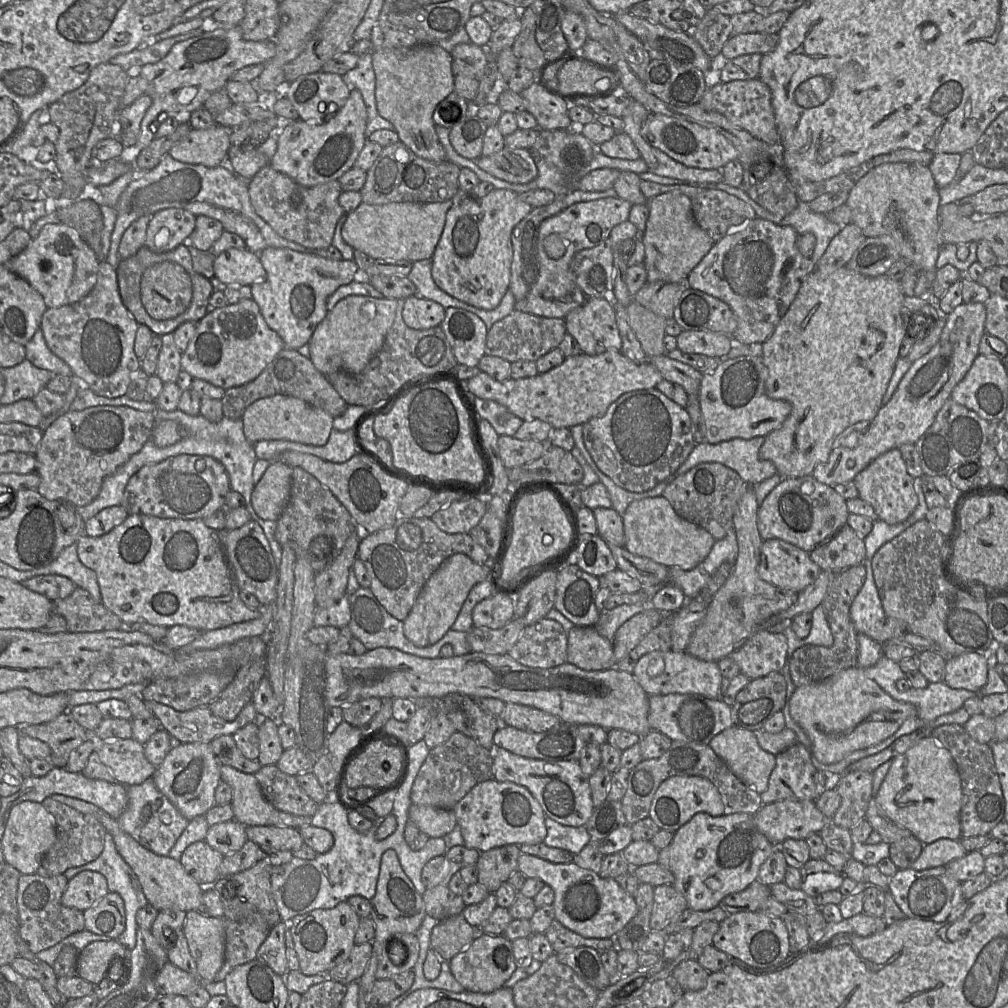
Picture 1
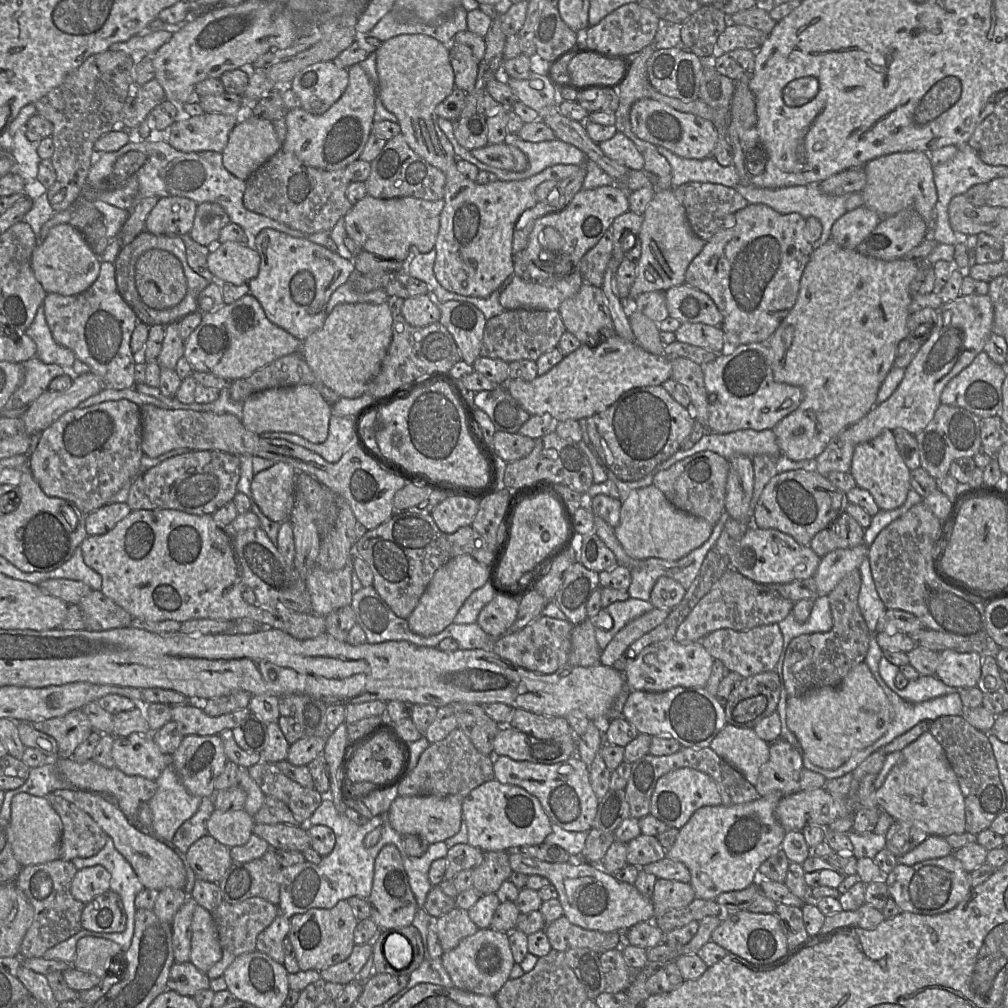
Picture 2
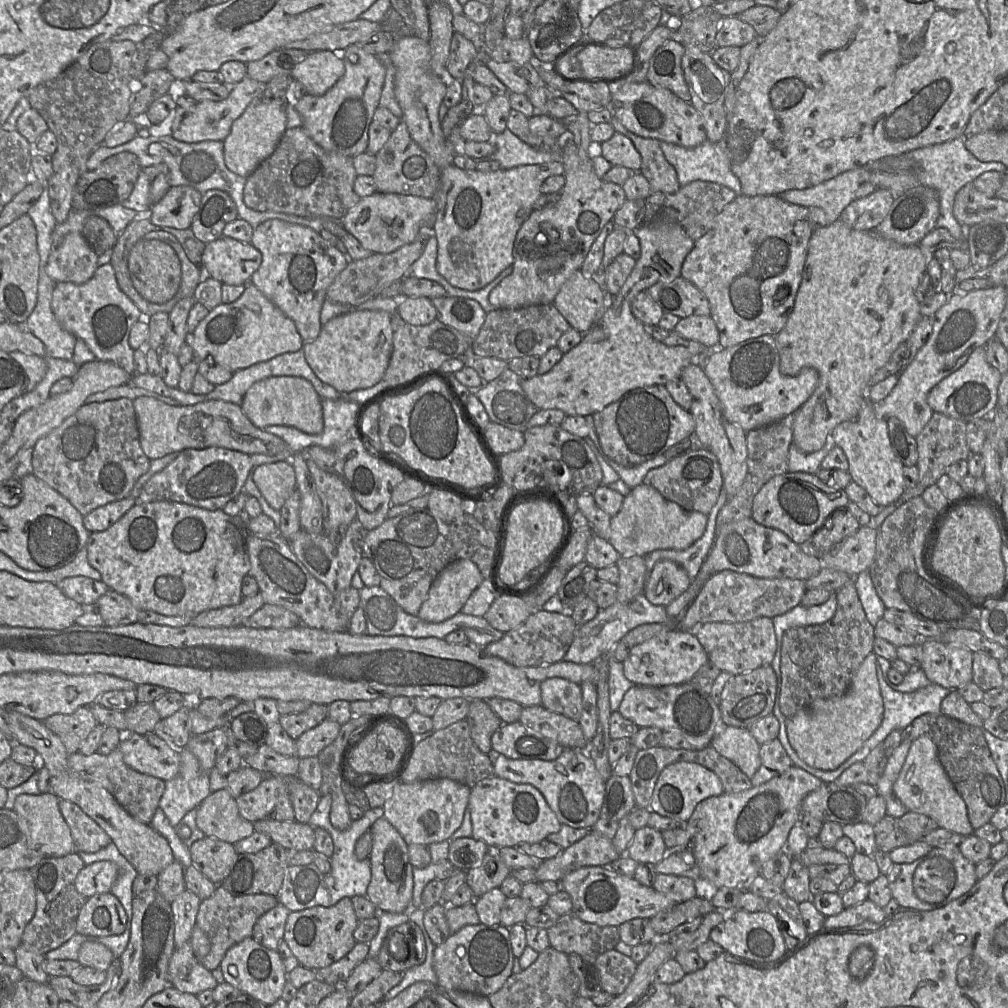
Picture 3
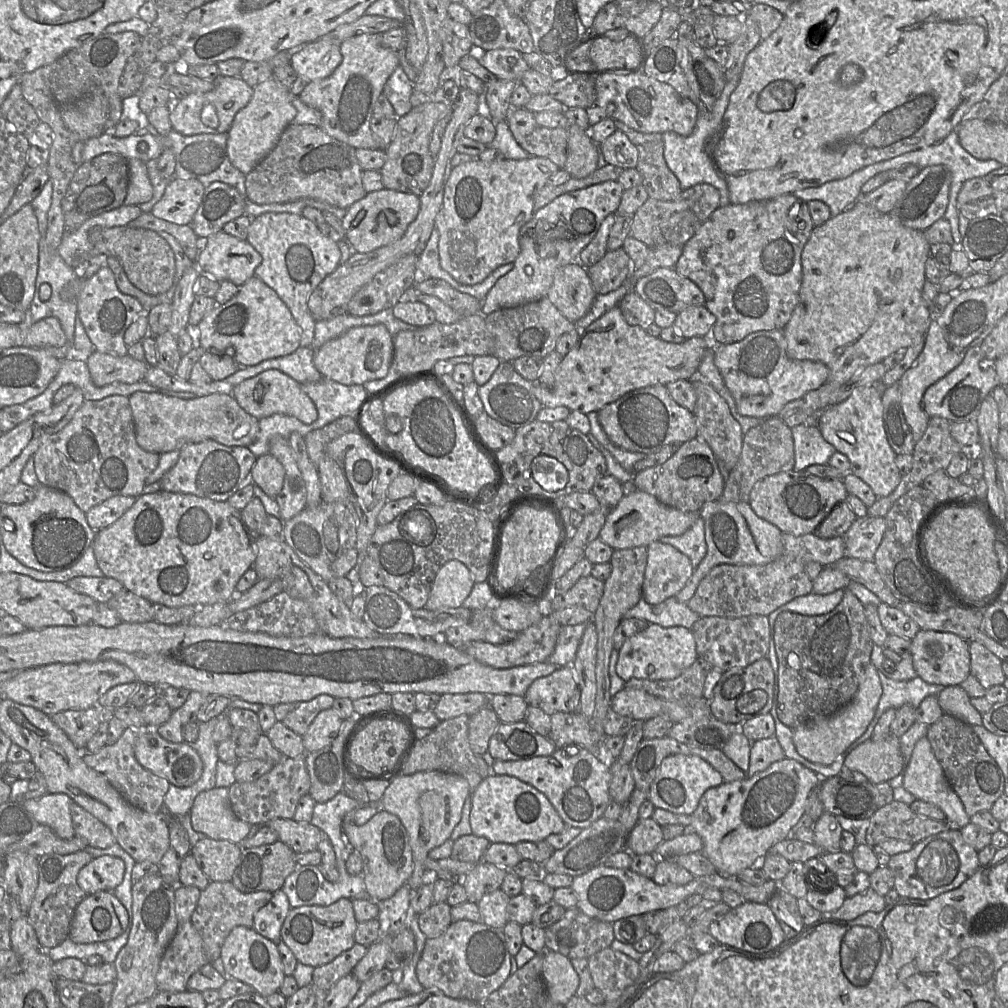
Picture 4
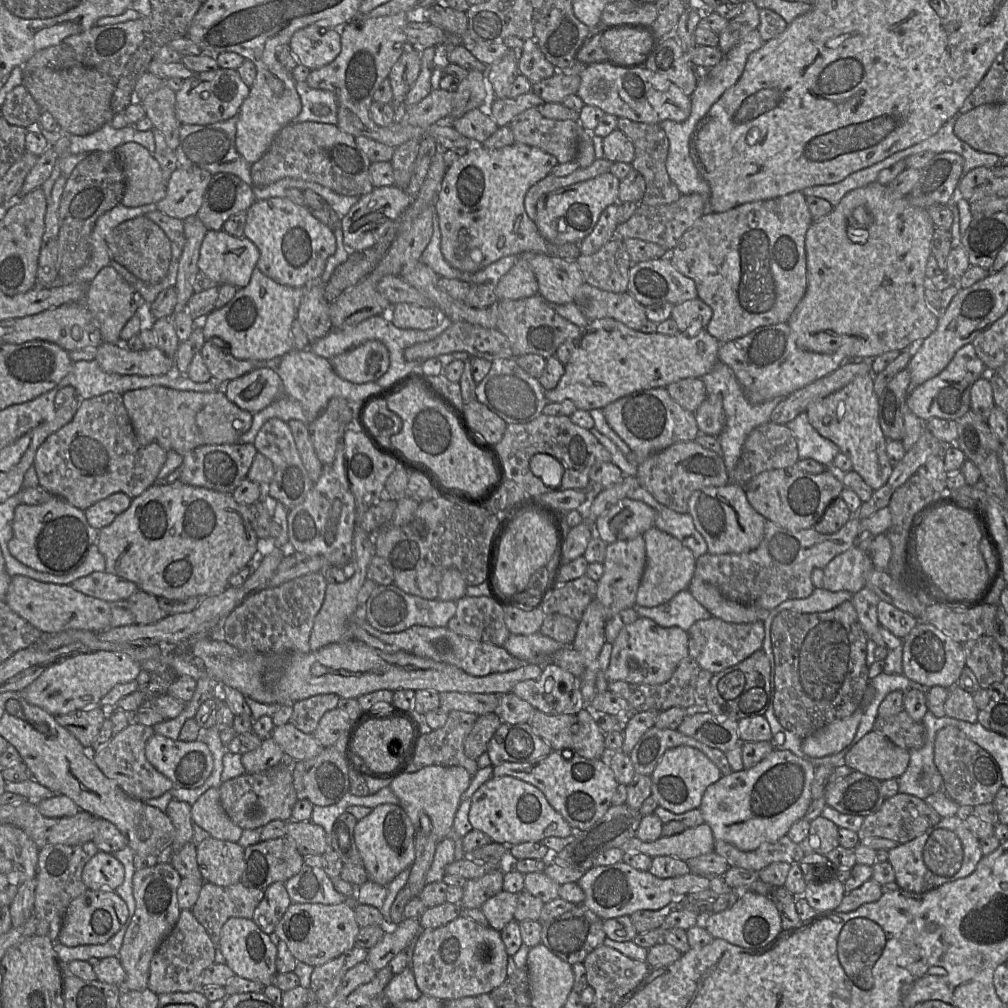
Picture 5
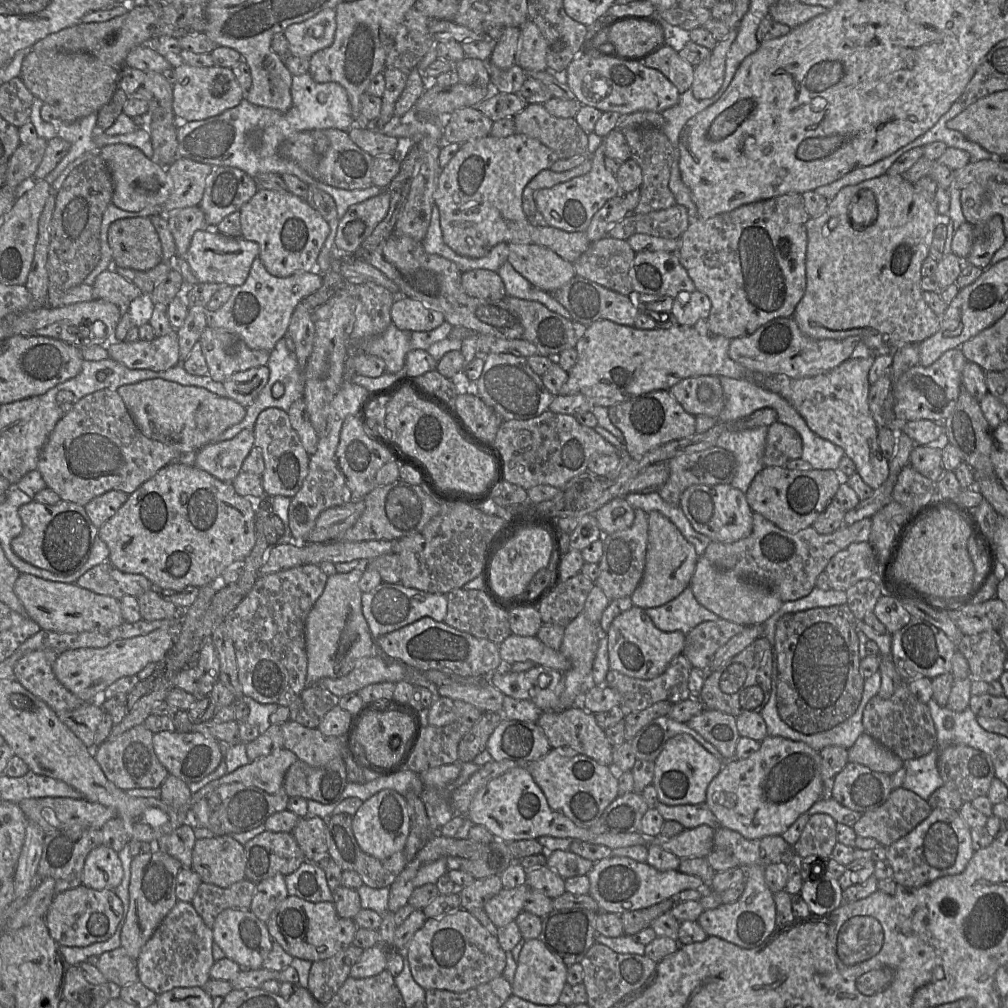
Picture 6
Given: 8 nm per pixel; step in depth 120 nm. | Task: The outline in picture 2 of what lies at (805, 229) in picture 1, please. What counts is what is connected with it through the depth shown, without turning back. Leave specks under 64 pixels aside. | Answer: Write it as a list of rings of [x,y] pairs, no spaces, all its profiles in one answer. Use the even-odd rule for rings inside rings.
[[[820,183],[783,188],[751,186],[758,198],[767,199],[771,208],[781,214],[799,213],[805,219],[814,216],[822,224],[822,234],[814,248],[823,245],[831,237],[835,221],[846,212],[847,195],[829,195],[821,191]]]

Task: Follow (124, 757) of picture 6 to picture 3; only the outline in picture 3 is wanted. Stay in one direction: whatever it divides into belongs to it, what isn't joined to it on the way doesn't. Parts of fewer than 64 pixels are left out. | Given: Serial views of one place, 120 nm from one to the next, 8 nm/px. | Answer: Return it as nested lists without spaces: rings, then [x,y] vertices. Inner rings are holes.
[[[119,746],[107,755],[95,752],[91,755],[77,753],[68,755],[69,769],[83,780],[104,787],[116,801],[137,821],[150,824],[165,791],[165,781],[128,767]]]

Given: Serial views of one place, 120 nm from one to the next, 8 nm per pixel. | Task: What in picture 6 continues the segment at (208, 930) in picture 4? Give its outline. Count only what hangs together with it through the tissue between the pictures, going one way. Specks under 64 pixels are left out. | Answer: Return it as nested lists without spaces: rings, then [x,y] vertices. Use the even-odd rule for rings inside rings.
[[[247,879],[227,888],[202,882],[191,901],[206,926],[212,929],[219,913],[226,909],[249,910],[256,884]]]

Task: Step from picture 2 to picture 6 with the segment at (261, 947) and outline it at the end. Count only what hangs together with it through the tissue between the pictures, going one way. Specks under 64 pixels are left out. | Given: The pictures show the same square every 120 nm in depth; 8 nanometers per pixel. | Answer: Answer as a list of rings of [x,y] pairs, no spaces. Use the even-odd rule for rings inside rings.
[[[276,874],[256,884],[250,911],[266,923],[274,909],[288,896],[285,876]]]

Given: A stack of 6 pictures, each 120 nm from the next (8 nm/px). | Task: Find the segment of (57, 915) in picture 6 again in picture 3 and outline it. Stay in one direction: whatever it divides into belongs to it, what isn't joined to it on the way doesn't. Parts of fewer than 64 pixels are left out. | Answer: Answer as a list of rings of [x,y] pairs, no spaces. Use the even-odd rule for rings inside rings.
[[[111,893],[87,898],[76,920],[76,933],[85,936],[120,935],[125,931],[127,914],[121,902]]]

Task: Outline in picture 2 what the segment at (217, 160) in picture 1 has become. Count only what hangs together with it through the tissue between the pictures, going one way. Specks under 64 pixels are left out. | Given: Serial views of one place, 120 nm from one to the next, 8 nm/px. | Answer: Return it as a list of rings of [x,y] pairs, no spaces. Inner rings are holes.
[[[179,107],[179,119],[166,129],[166,141],[181,152],[222,153],[230,132],[238,122],[238,114],[204,112],[198,116],[190,116]]]

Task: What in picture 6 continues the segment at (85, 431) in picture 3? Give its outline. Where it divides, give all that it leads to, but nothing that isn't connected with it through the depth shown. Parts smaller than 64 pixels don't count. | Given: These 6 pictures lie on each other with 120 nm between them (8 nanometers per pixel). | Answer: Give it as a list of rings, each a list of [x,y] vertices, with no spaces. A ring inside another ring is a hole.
[[[102,389],[77,400],[72,409],[59,420],[42,449],[37,470],[47,488],[56,492],[61,500],[84,507],[95,497],[111,490],[130,495],[180,454],[166,444],[147,438],[133,421],[119,393]]]

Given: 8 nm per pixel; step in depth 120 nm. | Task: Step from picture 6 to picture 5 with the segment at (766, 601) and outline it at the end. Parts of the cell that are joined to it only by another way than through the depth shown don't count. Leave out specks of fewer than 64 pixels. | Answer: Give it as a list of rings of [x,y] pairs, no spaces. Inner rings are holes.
[[[695,576],[691,579],[688,590],[712,616],[725,622],[763,622],[770,613],[756,606],[730,601],[723,597],[716,587]]]

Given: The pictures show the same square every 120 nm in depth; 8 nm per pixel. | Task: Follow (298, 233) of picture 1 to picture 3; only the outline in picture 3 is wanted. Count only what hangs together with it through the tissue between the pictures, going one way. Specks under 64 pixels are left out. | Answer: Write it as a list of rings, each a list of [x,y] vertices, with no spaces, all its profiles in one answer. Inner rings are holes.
[[[304,127],[287,128],[271,156],[246,178],[243,199],[247,207],[260,212],[273,211],[307,218],[343,219],[349,209],[361,199],[353,189],[356,177],[353,157],[324,150],[309,136]]]

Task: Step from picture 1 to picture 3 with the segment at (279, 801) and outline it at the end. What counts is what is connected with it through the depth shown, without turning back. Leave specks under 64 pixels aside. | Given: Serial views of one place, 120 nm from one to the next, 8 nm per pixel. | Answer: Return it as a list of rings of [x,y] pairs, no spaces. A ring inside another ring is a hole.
[[[296,776],[284,777],[288,785],[288,792],[294,808],[296,821],[309,824],[310,817],[316,810],[321,798],[320,793]]]

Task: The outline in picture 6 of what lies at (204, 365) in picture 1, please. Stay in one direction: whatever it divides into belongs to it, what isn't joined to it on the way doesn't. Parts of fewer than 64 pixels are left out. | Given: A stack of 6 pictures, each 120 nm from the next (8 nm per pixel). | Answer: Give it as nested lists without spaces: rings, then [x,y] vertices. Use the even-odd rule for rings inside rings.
[[[257,256],[253,261],[245,283],[241,286],[233,287],[229,300],[217,311],[208,314],[207,326],[224,329],[238,335],[251,349],[272,351],[276,343],[286,335],[292,314],[297,305],[304,298],[317,291],[322,283],[323,275],[313,271],[299,271],[284,278],[273,276],[266,270],[259,256]]]

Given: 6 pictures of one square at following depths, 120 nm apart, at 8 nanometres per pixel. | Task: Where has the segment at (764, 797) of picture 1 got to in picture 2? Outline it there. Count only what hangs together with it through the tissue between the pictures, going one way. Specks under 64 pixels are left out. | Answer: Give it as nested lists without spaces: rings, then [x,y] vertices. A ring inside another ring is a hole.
[[[782,738],[769,745],[770,756],[762,765],[755,789],[760,796],[780,791],[784,796],[800,790],[803,766],[801,754]]]

